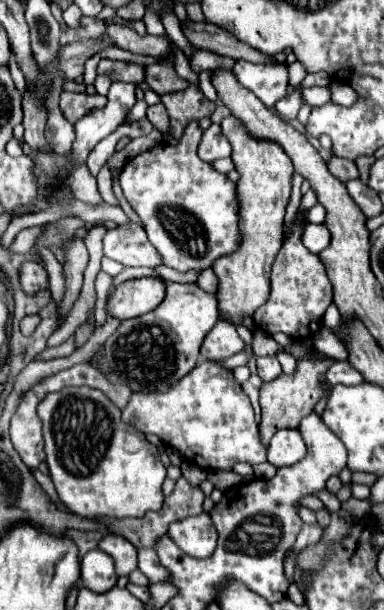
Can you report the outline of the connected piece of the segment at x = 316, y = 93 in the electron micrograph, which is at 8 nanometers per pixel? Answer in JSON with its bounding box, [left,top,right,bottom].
[302,86,330,106]

